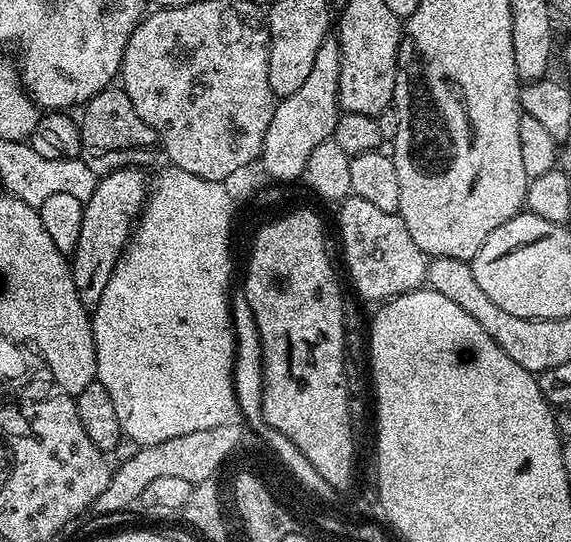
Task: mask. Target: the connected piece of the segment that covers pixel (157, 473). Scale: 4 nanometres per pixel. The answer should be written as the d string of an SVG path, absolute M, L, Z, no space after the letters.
M231 425L201 429L197 433L187 433L185 437L173 437L169 441L161 441L157 445L140 447L139 452L128 460L120 462L111 472L111 480L105 485L105 491L97 497L94 510L103 515L111 515L114 511L123 511L131 502L138 500L145 493L145 485L149 485L157 477L181 477L192 485L212 478L215 470L226 464L227 450L232 447L236 434Z

